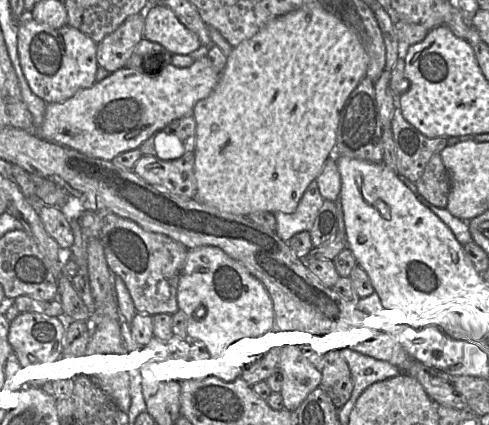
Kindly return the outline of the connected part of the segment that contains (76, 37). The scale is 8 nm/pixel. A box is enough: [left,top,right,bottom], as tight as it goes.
[18,16,99,104]

